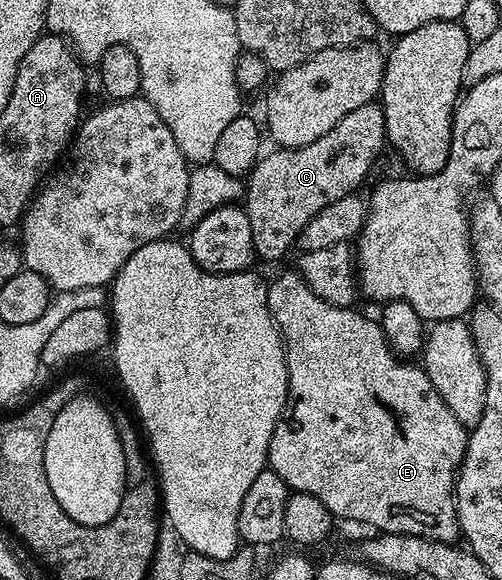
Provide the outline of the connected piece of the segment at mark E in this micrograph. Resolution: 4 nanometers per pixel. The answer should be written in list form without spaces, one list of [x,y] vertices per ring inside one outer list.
[[[298,272],[270,279],[267,288],[267,307],[279,335],[283,338],[283,348],[287,352],[287,403],[283,406],[283,414],[277,420],[273,436],[269,440],[267,453],[269,469],[277,472],[277,476],[281,476],[281,480],[285,480],[285,484],[294,493],[317,496],[317,500],[321,500],[321,504],[325,504],[325,508],[329,508],[329,512],[336,519],[348,518],[351,522],[364,522],[365,525],[372,526],[370,528],[372,531],[384,534],[412,534],[438,542],[458,543],[461,535],[455,507],[455,477],[459,474],[459,465],[462,464],[467,451],[469,430],[461,424],[461,420],[457,420],[457,416],[453,416],[453,412],[449,412],[445,400],[437,396],[437,388],[429,384],[429,376],[422,365],[415,363],[414,366],[411,363],[414,361],[404,360],[396,354],[383,334],[382,325],[376,319],[374,322],[373,319],[358,314],[358,309],[334,306],[321,300],[321,296],[317,296],[317,292],[313,292],[313,288],[305,284],[305,280]]]

